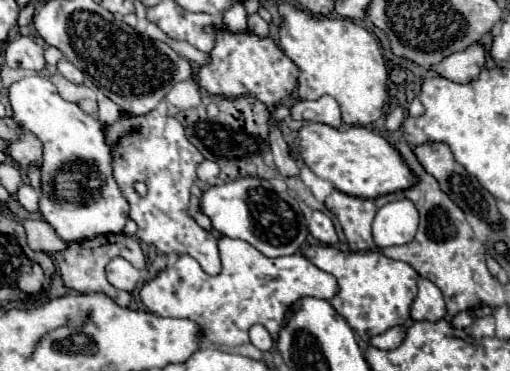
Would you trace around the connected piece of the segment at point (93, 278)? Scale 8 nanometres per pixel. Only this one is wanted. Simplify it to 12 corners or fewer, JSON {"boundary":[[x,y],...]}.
{"boundary":[[108,234],[52,252],[62,284],[104,292],[120,306],[132,296],[106,280],[104,268],[122,256],[136,268],[146,260],[136,236]]}

